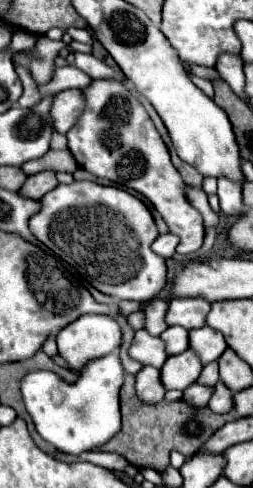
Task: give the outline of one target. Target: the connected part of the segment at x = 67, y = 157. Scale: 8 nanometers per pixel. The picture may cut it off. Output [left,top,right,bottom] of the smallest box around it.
[21,150,77,176]

